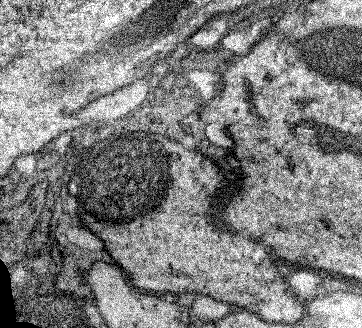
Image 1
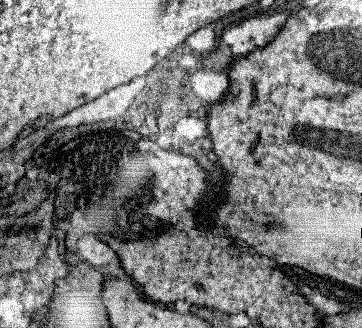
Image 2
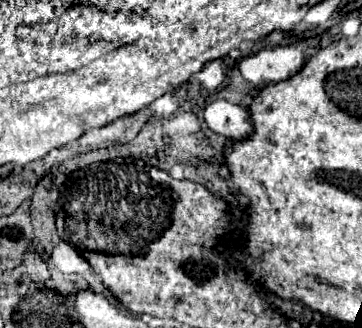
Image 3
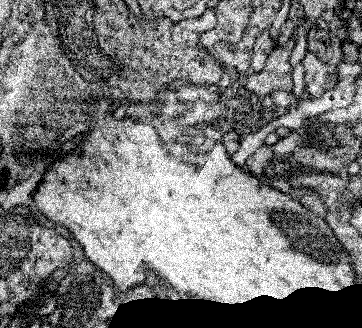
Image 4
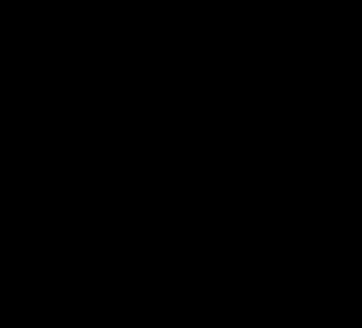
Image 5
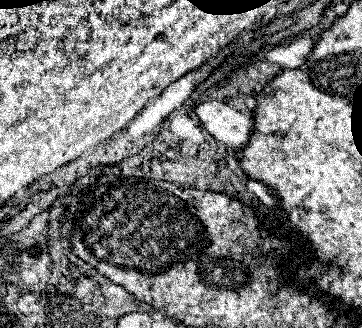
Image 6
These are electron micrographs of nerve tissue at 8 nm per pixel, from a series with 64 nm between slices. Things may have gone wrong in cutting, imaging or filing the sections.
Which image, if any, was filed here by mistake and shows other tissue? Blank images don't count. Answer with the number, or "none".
4

